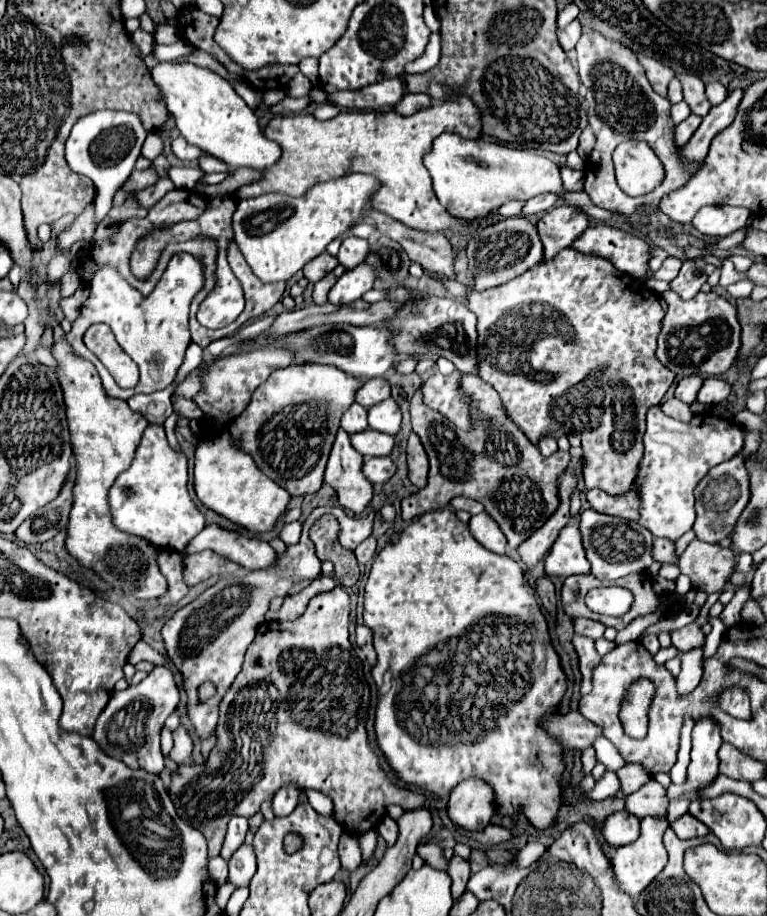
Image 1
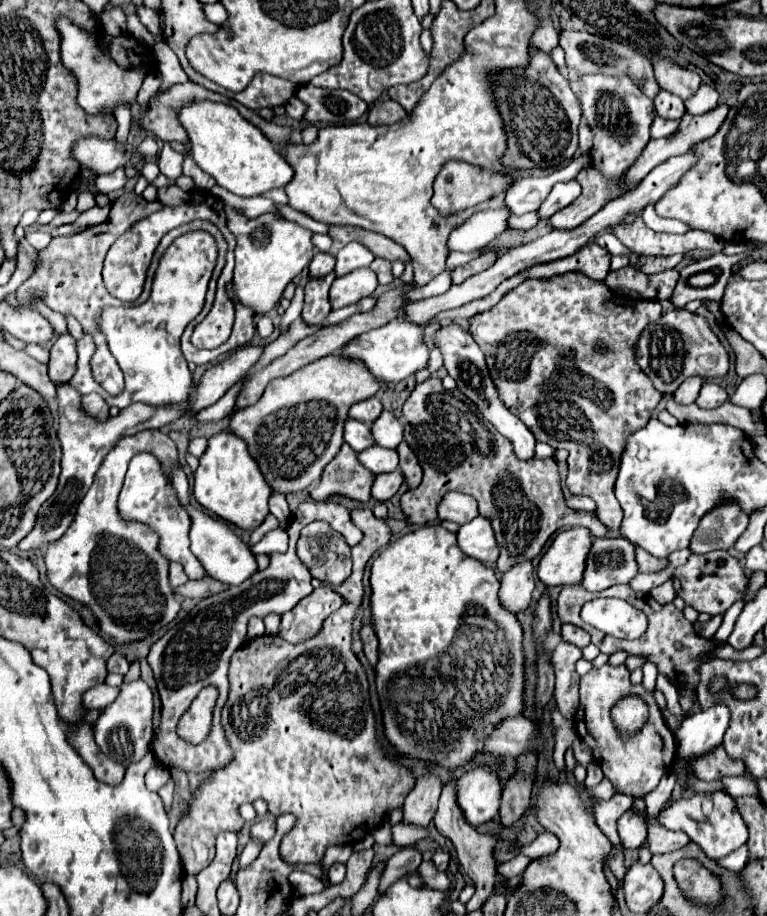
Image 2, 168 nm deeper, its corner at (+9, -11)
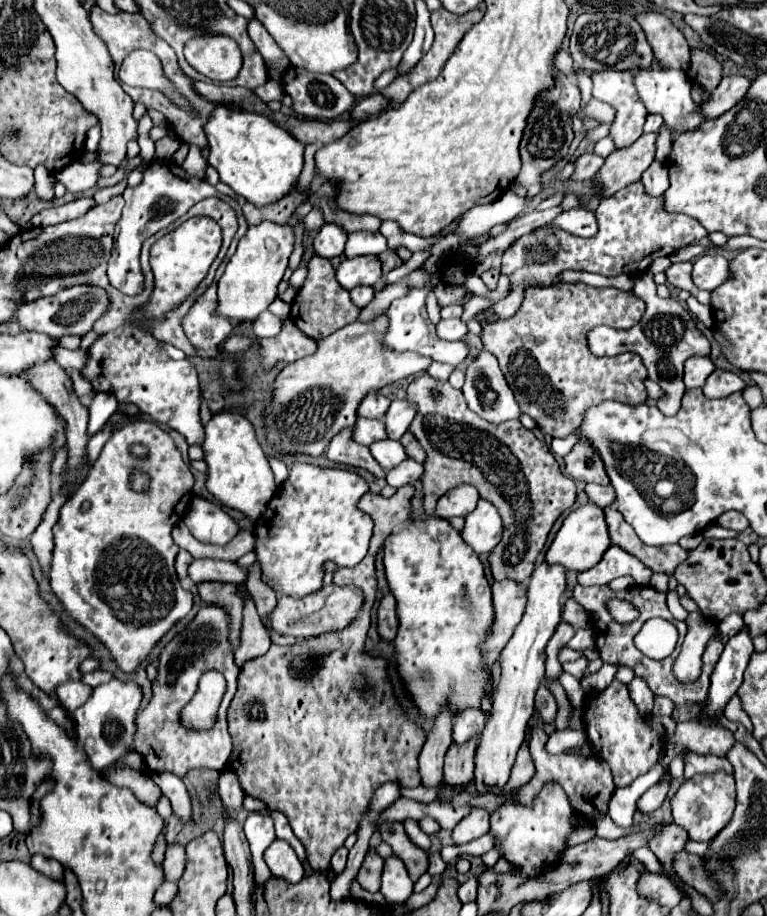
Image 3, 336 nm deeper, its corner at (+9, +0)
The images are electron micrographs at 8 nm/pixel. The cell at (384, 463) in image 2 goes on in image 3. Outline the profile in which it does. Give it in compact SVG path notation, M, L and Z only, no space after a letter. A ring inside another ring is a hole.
M384 439L384 441L372 443L370 445L370 453L380 463L380 467L384 471L392 469L394 465L398 465L398 463L402 463L406 459L402 443L400 441L392 441L392 439Z

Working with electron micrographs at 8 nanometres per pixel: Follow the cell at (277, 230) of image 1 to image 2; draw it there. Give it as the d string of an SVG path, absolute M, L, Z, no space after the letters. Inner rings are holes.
M228 210L228 228L236 236L236 268L232 290L240 304L248 306L256 316L268 314L278 300L282 298L282 290L286 284L310 264L314 256L314 246L310 242L312 232L284 220L276 214L264 214L260 218L246 218L236 210Z

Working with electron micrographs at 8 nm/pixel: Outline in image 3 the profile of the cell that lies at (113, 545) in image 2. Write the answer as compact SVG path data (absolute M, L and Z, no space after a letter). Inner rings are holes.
M140 419L136 427L124 427L122 431L116 431L114 437L104 445L86 481L60 509L58 523L52 529L54 549L48 573L52 591L64 603L68 613L110 649L124 671L134 671L136 665L150 655L152 647L162 639L162 635L192 609L192 595L180 587L174 571L174 559L180 547L170 535L172 527L182 521L184 509L192 501L192 485L194 475L182 461L182 455L170 433L154 421ZM136 443L148 449L146 457L134 457L130 447ZM132 469L144 469L152 477L148 493L132 493L128 487L128 475Z

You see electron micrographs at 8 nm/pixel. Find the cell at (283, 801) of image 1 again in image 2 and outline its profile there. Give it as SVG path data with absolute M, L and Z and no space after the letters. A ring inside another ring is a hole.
M252 824L250 826L250 838L252 840L268 842L268 840L272 840L274 832L276 832L276 824Z

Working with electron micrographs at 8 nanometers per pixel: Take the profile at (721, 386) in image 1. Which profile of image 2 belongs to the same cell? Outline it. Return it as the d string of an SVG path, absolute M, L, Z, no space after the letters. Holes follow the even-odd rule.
M706 382L706 384L702 386L702 390L700 390L700 396L698 396L696 404L698 404L700 408L718 408L718 406L722 406L726 400L728 400L728 392L726 392L722 386L712 384L712 382Z

